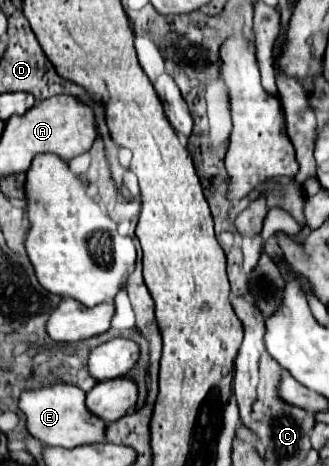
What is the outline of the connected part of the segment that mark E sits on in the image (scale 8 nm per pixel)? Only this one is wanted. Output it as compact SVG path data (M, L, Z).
M56 383L40 389L22 391L18 409L26 415L26 427L32 437L36 437L42 445L54 447L76 447L84 443L100 443L104 441L106 423L94 417L84 405L86 393L68 383Z

